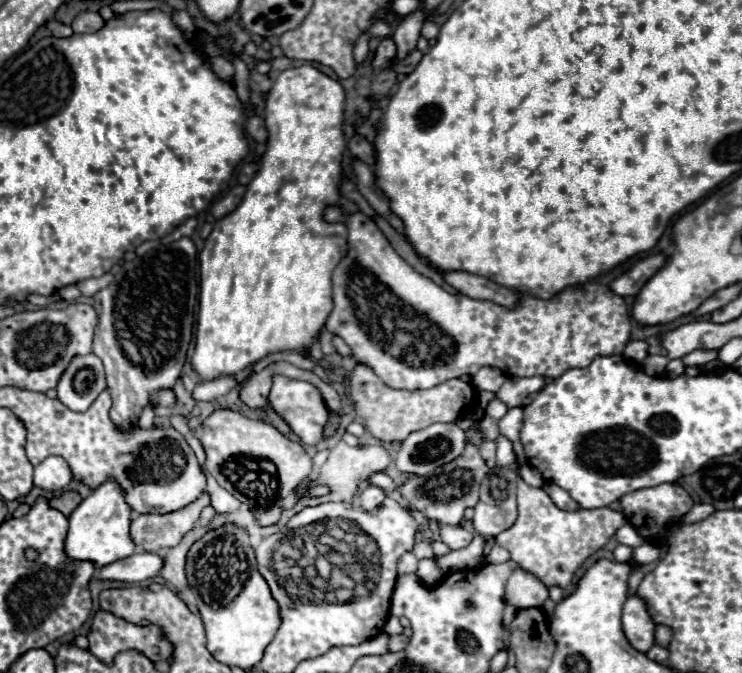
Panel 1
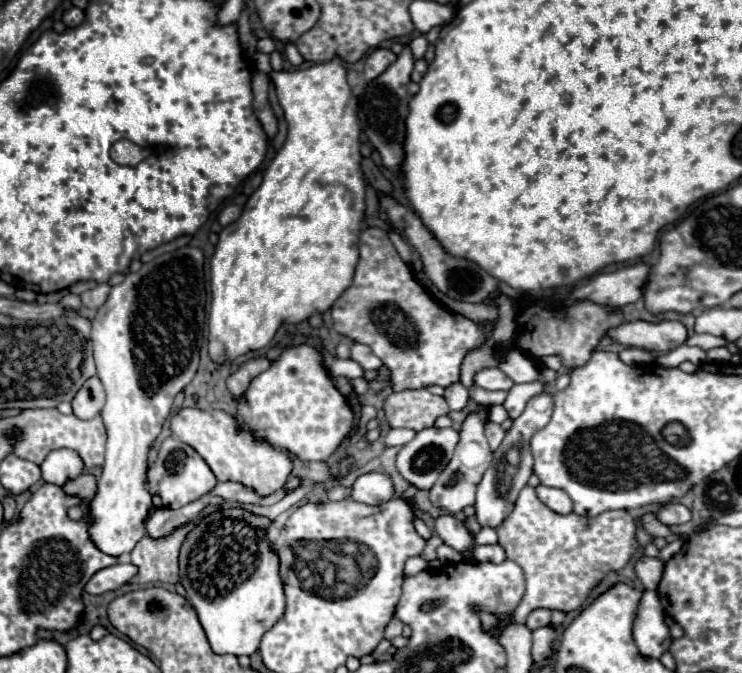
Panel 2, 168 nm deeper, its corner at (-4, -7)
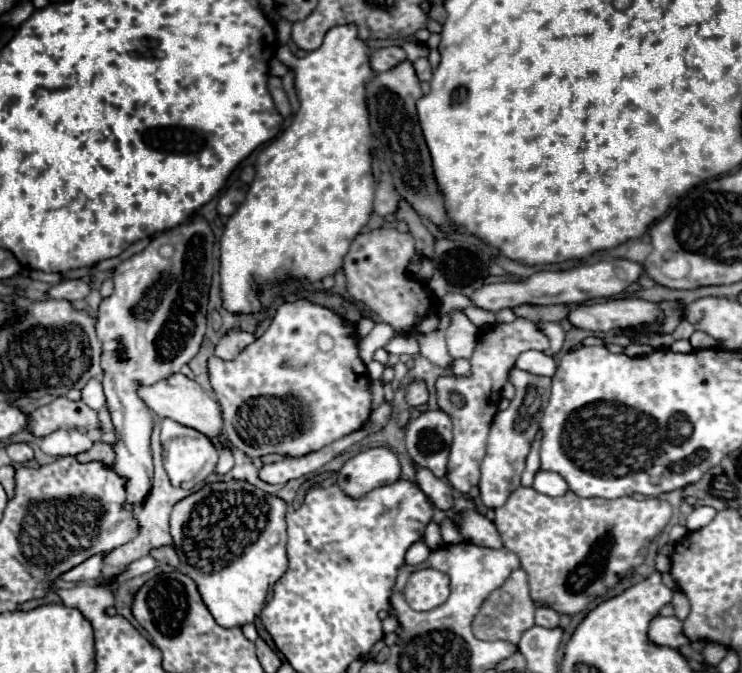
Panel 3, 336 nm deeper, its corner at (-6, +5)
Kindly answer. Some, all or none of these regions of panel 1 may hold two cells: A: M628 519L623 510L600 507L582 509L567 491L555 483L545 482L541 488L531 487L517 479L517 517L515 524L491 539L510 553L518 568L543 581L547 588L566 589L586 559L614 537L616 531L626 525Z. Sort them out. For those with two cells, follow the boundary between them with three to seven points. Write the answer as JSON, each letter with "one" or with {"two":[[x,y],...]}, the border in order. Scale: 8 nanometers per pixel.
{"A":{"two":[[541,487],[559,508],[564,510],[579,508]]}}

